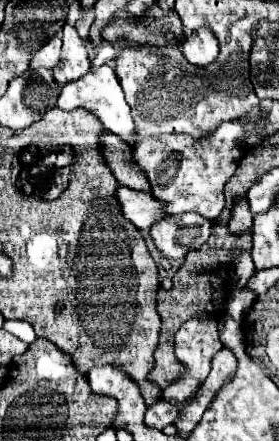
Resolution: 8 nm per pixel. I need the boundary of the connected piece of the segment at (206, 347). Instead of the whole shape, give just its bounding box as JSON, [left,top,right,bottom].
[163,318,223,408]

